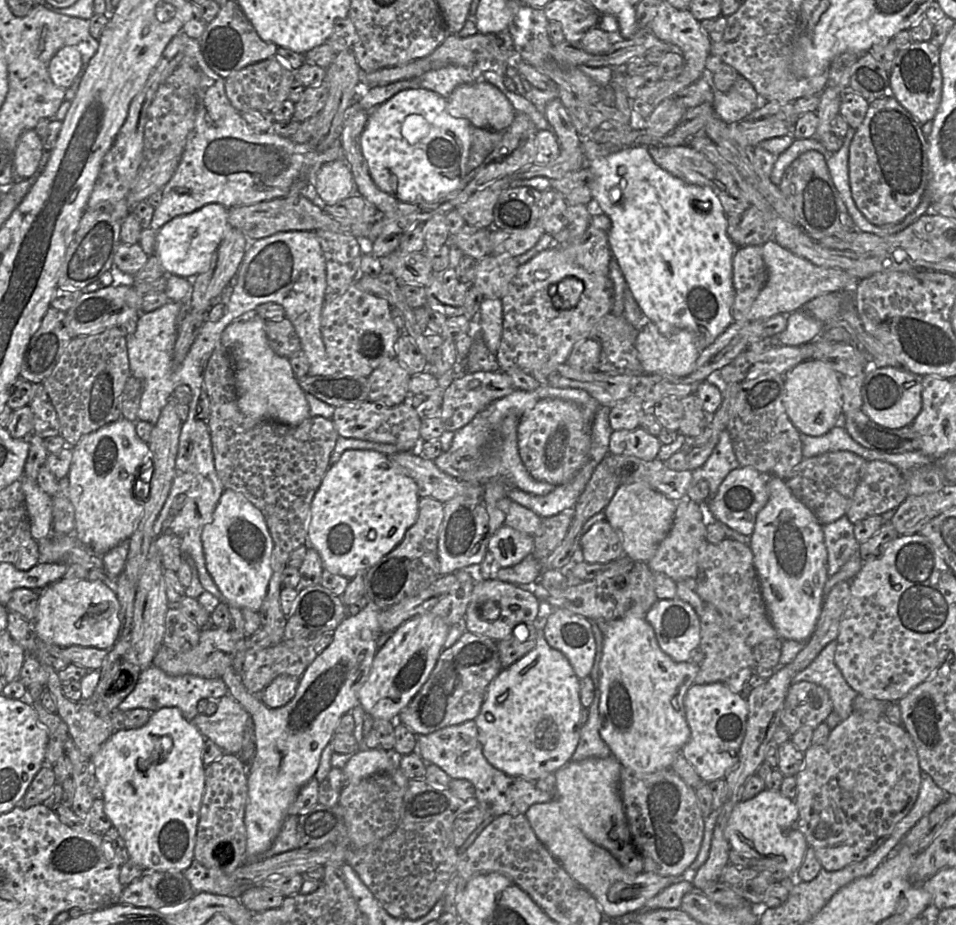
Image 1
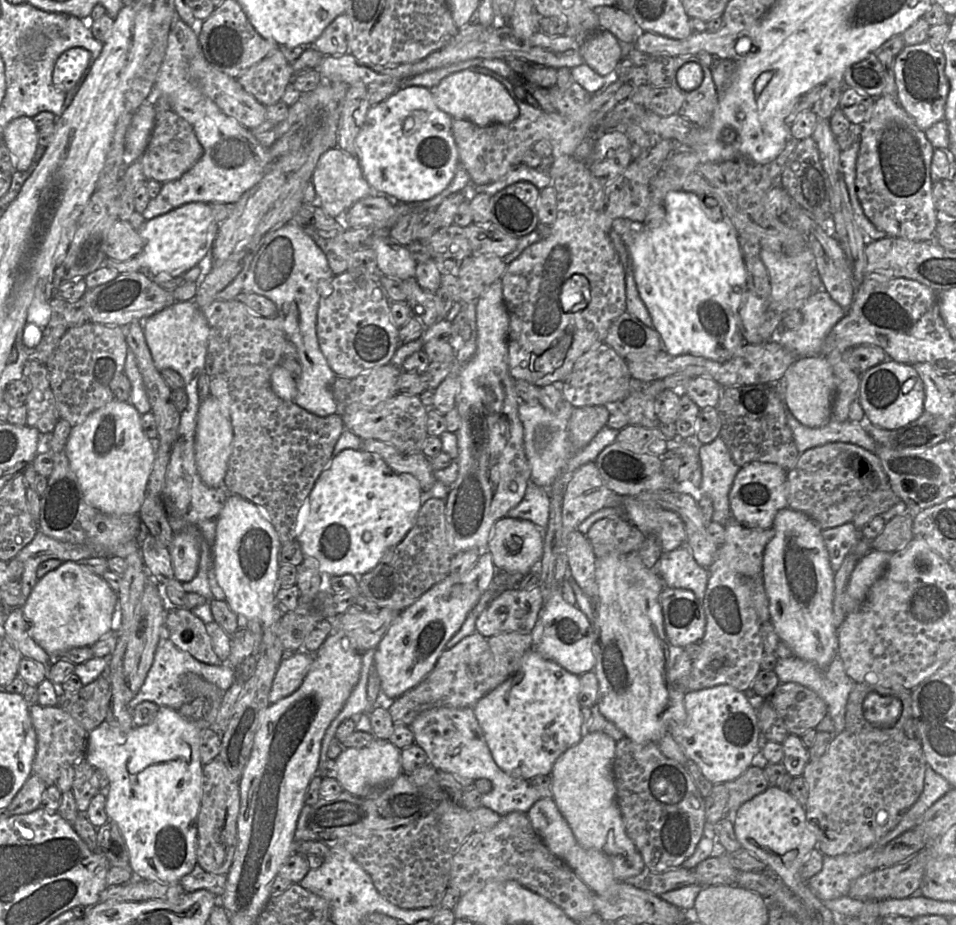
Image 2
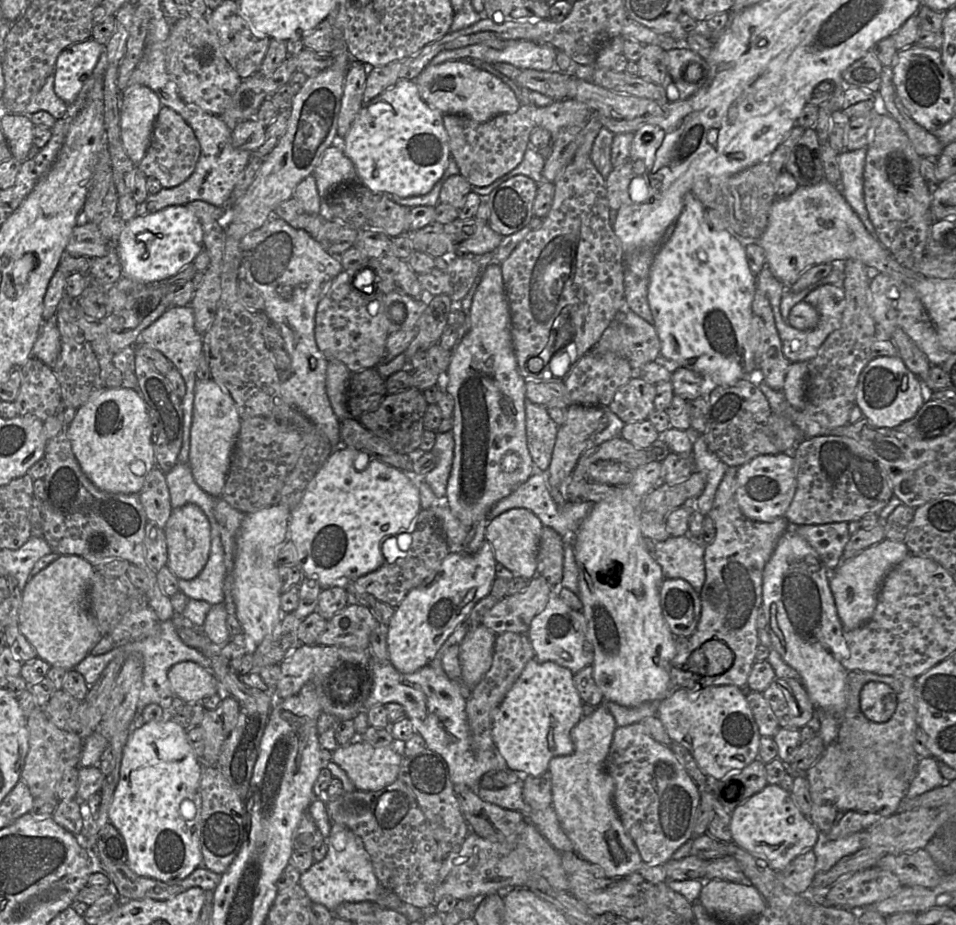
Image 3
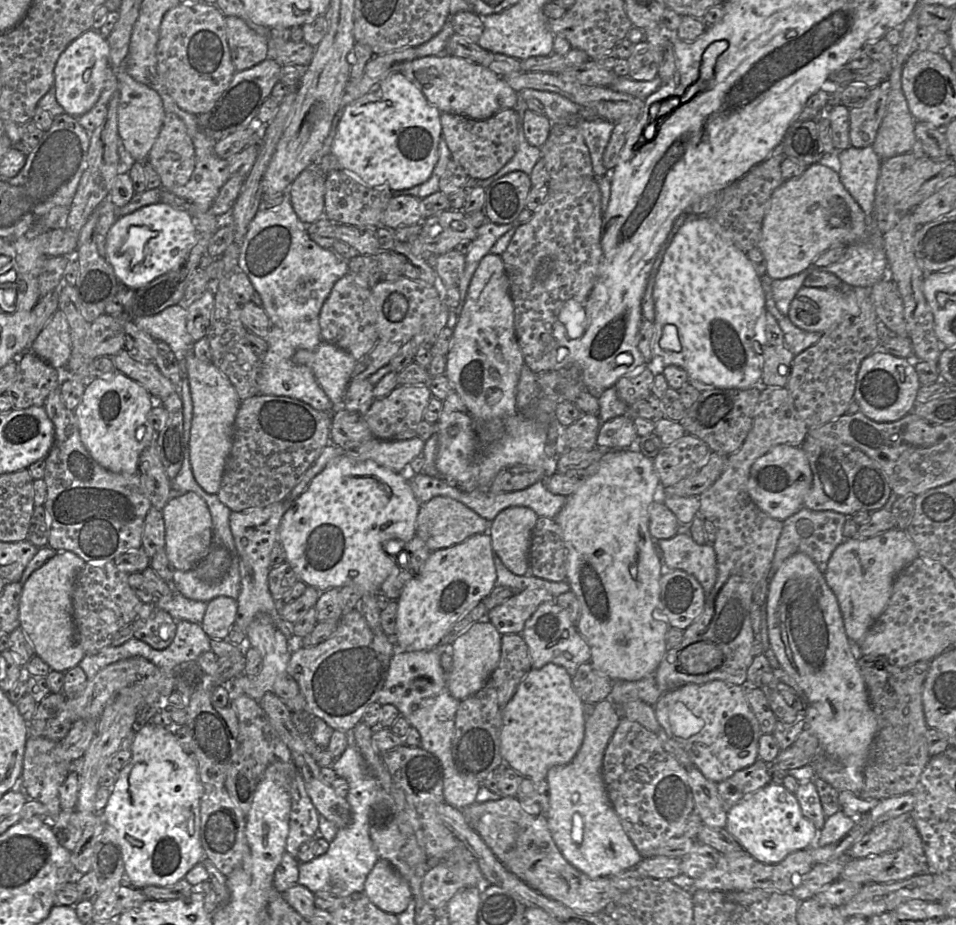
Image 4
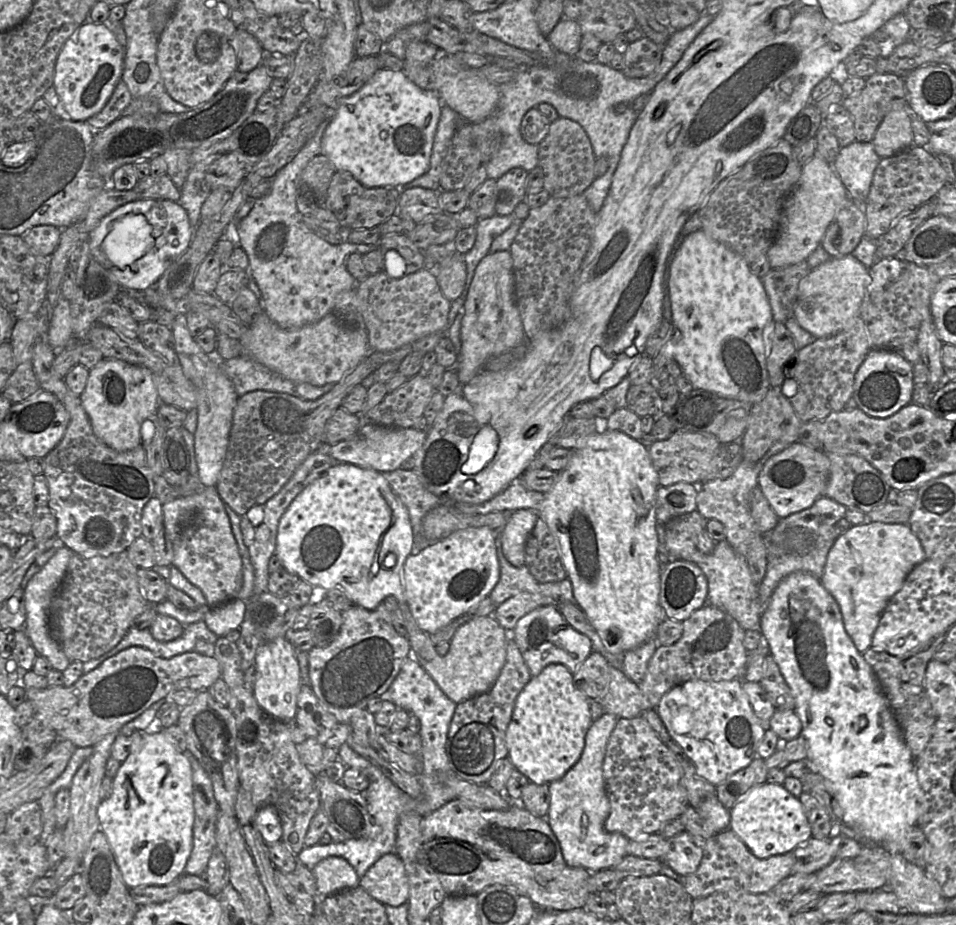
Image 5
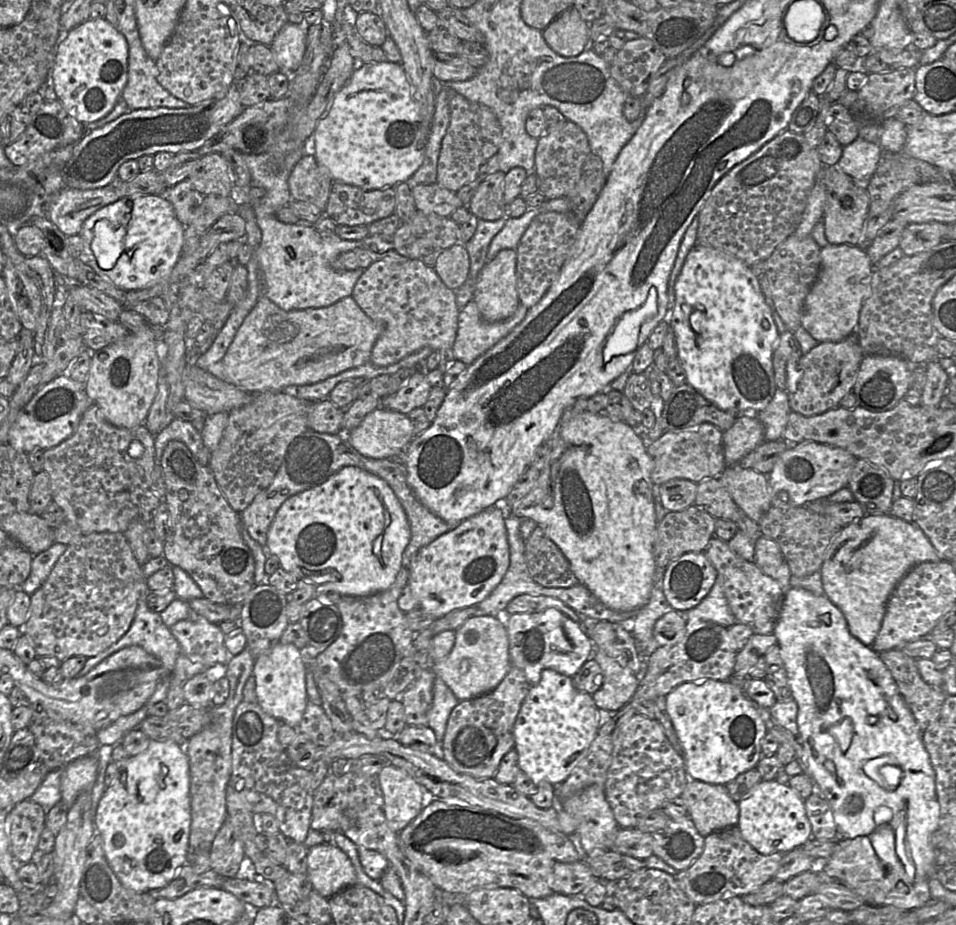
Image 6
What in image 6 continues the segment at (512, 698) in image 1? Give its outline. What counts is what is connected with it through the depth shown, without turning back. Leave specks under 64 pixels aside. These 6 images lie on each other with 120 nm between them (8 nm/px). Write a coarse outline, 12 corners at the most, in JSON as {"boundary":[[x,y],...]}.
{"boundary":[[545,669],[514,724],[518,765],[564,782],[597,733],[598,707]]}

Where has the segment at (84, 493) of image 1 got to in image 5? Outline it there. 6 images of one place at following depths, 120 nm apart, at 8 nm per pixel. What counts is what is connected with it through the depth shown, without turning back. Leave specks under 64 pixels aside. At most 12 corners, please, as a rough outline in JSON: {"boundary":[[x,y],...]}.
{"boundary":[[106,358],[79,397],[95,436],[141,444],[160,400],[150,370]]}

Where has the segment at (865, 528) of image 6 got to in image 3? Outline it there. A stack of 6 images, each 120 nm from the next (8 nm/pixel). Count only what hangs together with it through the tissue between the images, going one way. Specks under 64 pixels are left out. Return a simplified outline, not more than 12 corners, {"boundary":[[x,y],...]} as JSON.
{"boundary":[[885,538],[831,572],[844,631],[874,614],[890,570],[909,553]]}

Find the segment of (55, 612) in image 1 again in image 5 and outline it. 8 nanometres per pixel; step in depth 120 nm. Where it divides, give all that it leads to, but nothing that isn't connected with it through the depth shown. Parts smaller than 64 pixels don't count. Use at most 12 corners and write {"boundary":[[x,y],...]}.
{"boundary":[[67,547],[24,590],[25,630],[37,654],[63,672],[71,661],[50,619],[68,563]]}

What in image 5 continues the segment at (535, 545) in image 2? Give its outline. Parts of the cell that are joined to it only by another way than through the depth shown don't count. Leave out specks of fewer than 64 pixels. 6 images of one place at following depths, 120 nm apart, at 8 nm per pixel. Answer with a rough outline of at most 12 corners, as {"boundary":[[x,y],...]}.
{"boundary":[[513,511],[500,531],[502,551],[515,567],[538,515]]}

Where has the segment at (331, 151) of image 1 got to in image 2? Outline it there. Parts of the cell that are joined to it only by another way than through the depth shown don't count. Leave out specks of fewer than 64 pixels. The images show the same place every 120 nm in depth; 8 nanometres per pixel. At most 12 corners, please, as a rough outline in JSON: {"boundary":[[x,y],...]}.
{"boundary":[[174,18],[152,99],[203,148],[162,184],[146,221],[189,203],[232,204],[272,160],[190,80],[197,28]]}

